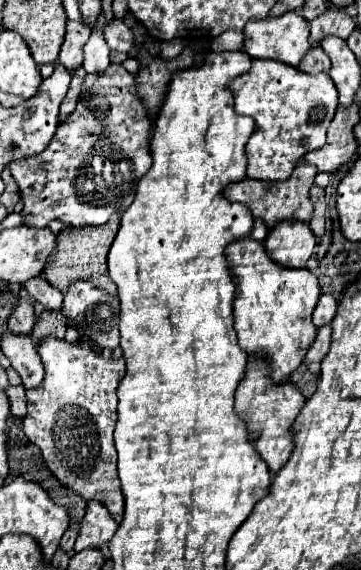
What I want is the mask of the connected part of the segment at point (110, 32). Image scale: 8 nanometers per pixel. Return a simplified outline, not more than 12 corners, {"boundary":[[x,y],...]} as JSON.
{"boundary":[[118,17],[104,23],[108,47],[128,53],[132,31]]}

